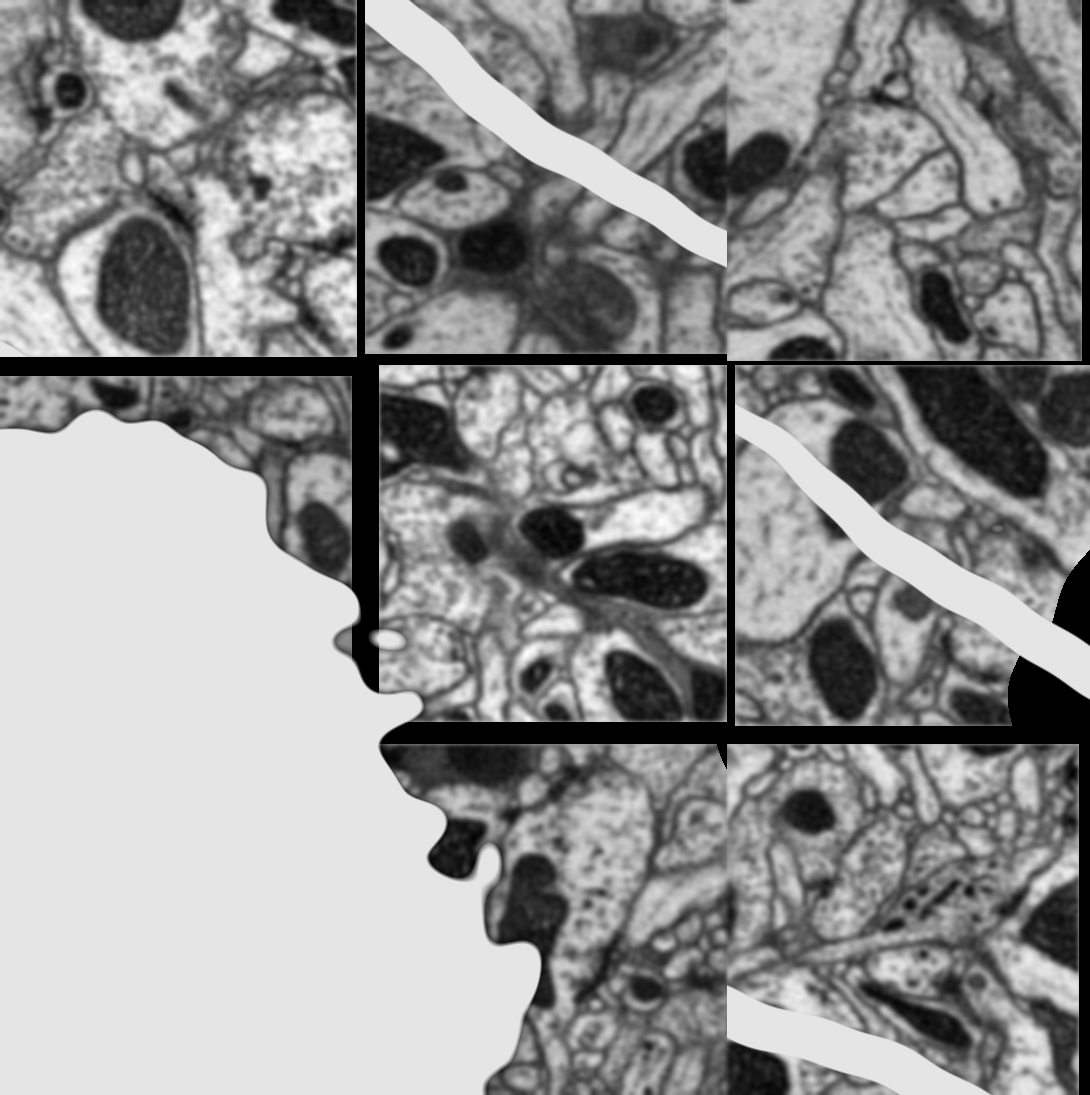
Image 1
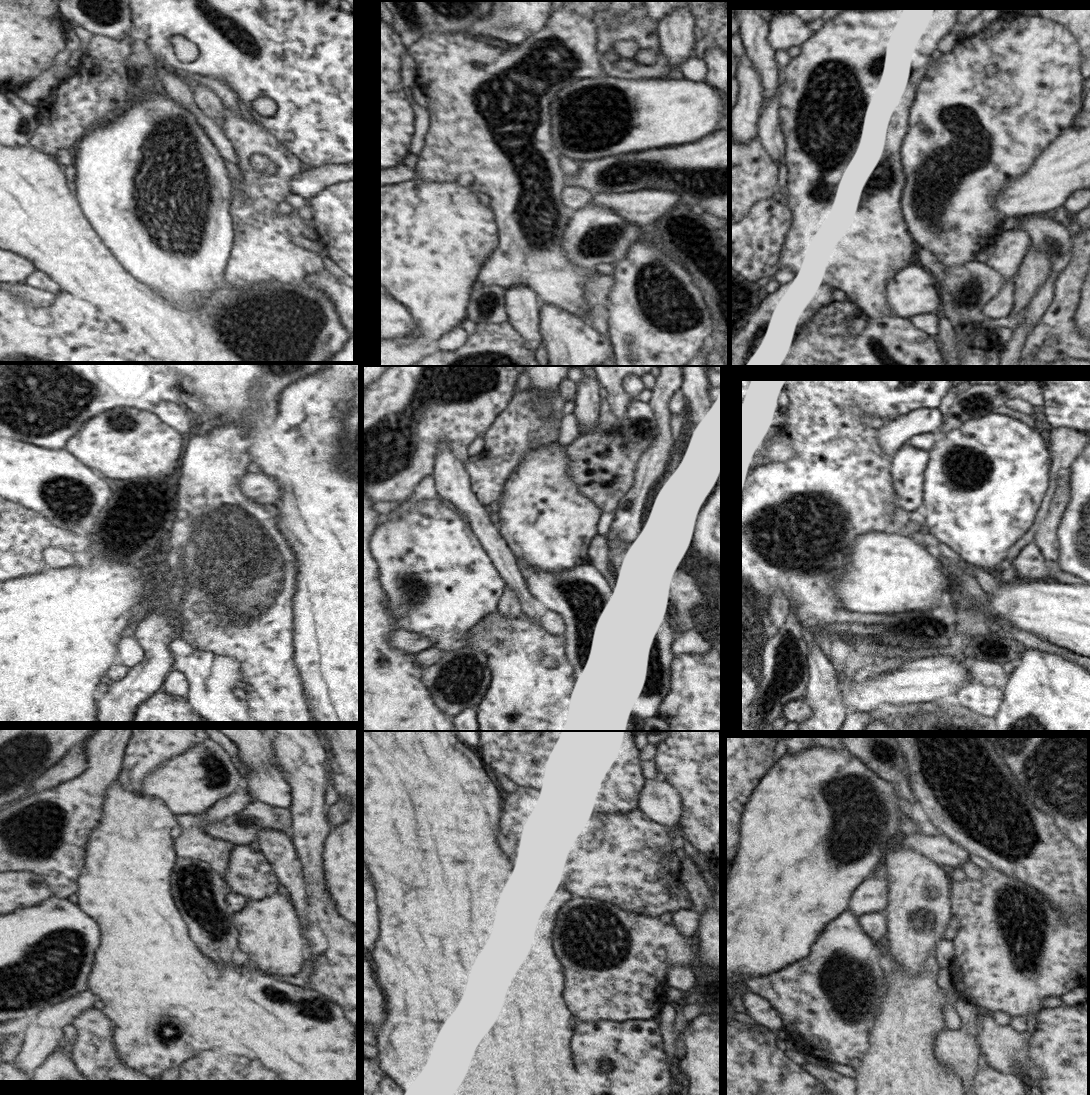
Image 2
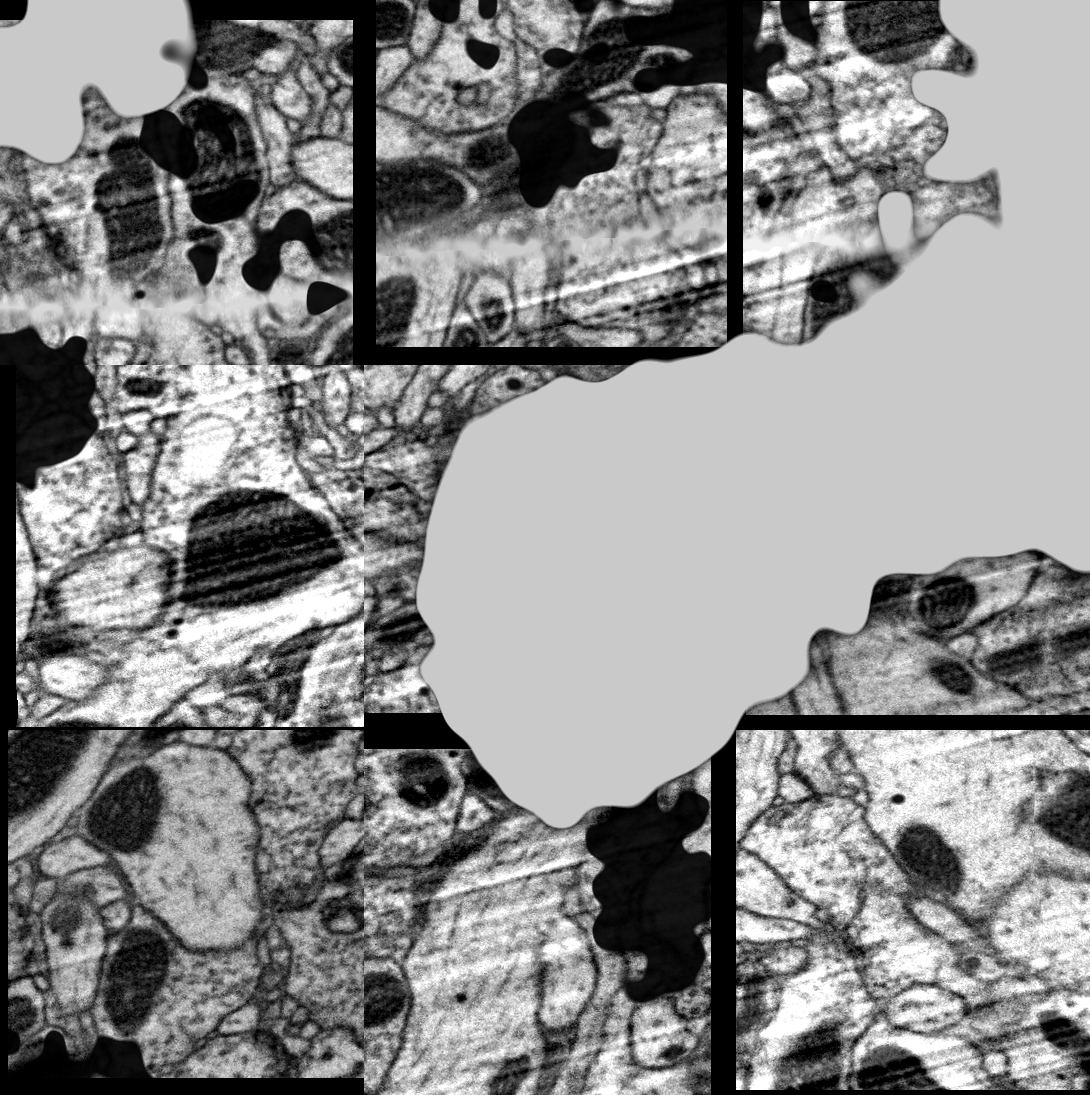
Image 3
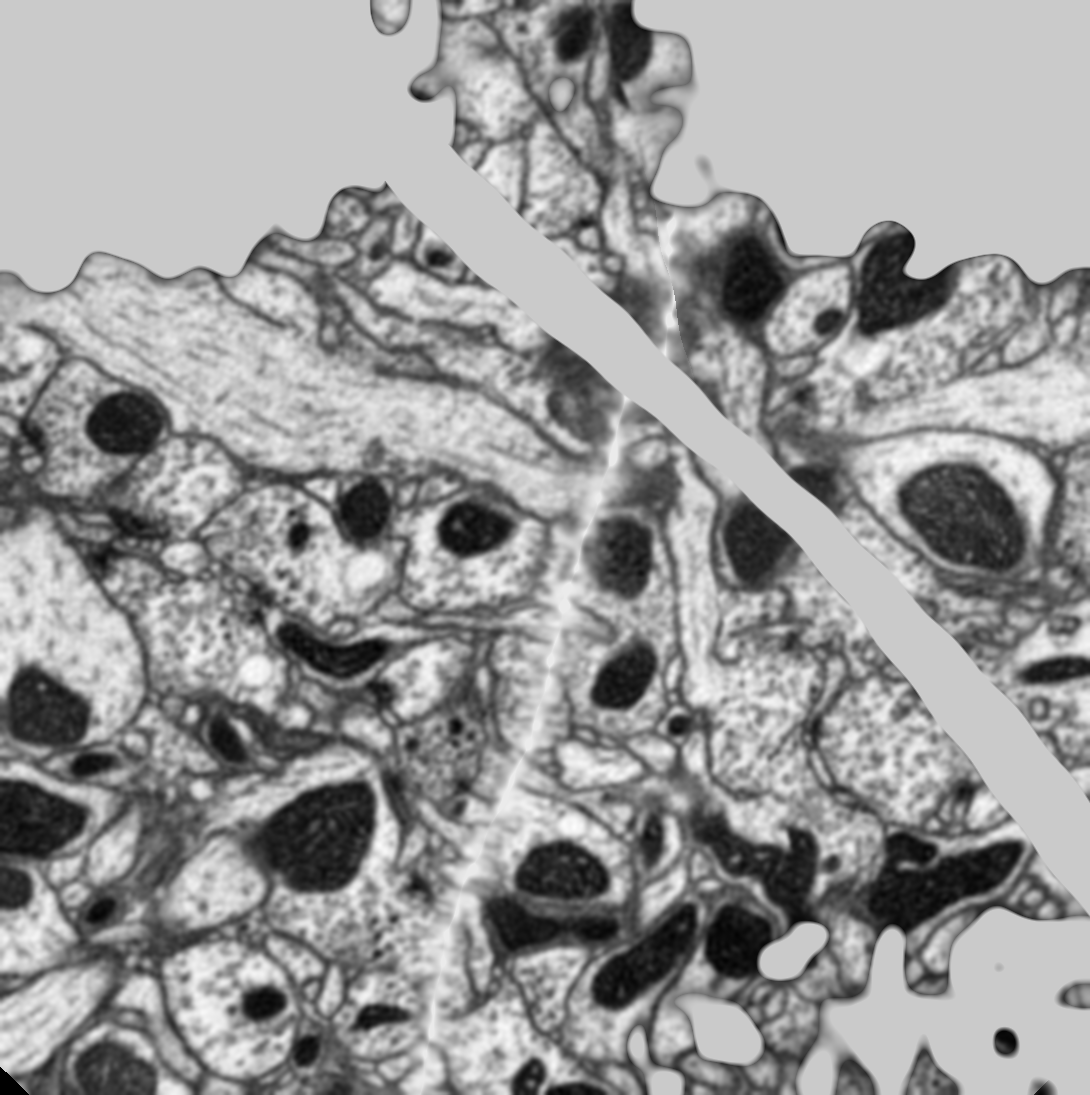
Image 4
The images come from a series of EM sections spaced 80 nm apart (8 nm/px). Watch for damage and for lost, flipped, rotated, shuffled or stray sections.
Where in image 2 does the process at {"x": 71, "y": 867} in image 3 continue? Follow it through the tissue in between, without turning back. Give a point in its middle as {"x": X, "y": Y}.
{"x": 938, "y": 848}

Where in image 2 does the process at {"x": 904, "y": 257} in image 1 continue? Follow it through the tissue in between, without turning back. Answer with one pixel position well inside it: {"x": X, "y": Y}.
{"x": 193, "y": 844}

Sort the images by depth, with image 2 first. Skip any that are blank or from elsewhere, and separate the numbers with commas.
2, 4, 1, 3

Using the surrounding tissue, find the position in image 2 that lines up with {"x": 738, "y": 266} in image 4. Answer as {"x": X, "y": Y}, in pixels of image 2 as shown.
{"x": 143, "y": 528}

